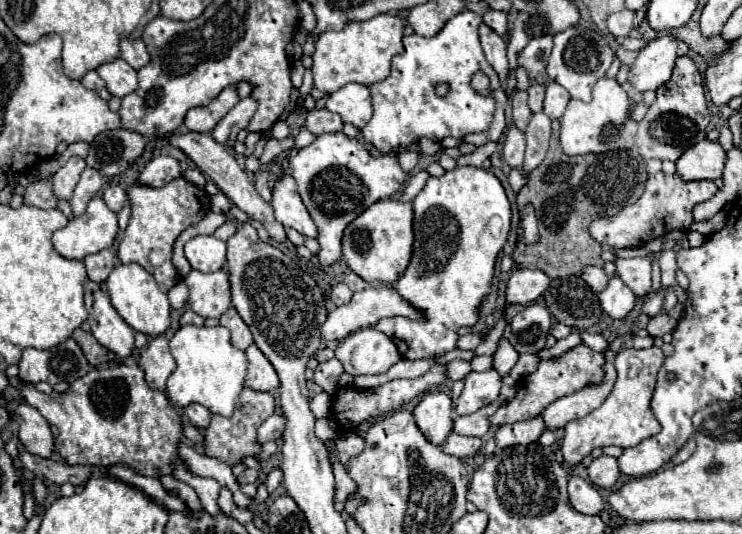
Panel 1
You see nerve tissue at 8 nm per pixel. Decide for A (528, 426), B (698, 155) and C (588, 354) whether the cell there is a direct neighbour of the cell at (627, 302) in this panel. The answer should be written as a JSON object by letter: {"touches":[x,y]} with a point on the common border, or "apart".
{"A":"apart","B":"apart","C":"apart"}

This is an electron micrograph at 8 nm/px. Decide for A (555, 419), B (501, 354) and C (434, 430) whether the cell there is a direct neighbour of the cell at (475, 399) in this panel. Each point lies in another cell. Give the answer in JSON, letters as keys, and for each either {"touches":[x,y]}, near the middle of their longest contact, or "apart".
{"A":"apart","B":{"touches":[497,371]},"C":{"touches":[453,407]}}

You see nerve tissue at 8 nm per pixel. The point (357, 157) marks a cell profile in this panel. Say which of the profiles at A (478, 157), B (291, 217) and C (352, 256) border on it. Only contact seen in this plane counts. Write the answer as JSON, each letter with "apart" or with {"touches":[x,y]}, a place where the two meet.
{"A":"apart","B":{"touches":[302,201]},"C":{"touches":[356,218]}}

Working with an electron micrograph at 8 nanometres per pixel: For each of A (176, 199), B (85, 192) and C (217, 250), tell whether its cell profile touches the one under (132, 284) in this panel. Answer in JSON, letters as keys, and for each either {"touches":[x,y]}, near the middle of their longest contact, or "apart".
{"A":{"touches":[146,270]},"B":"apart","C":"apart"}

